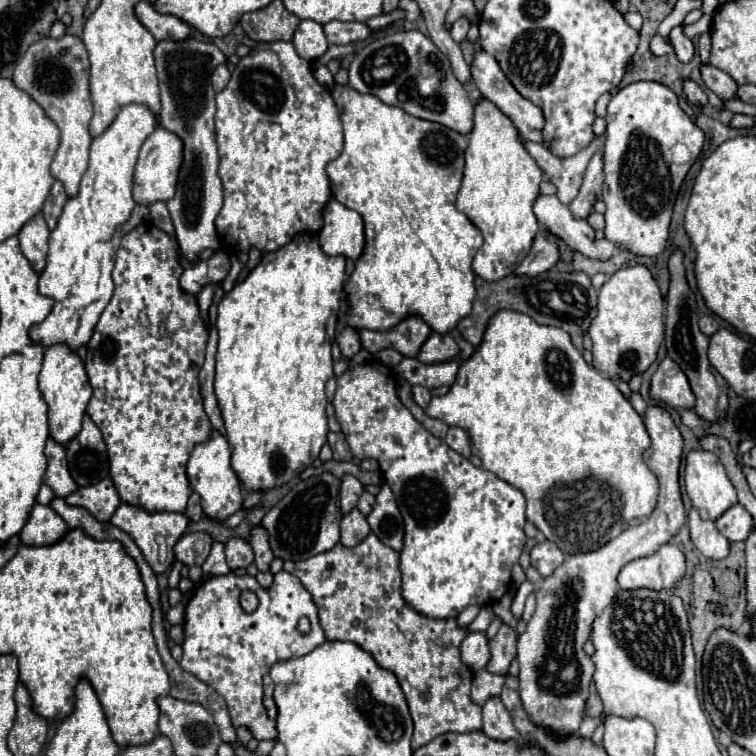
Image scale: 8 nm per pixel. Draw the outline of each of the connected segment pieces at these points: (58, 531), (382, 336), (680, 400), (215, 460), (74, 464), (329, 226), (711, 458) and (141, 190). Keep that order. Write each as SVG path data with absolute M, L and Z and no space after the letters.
M34 504L34 508L20 532L20 540L28 546L54 544L64 536L66 530L68 530L66 522L50 506Z
M408 316L400 320L394 328L384 330L384 332L372 332L372 330L362 330L360 338L362 344L390 344L394 350L398 350L402 356L414 358L422 346L422 342L430 336L430 326L420 318L420 316Z
M666 356L658 370L652 376L650 382L650 392L654 398L666 402L672 408L692 408L694 406L694 396L692 388L688 384L688 378L680 370L680 366Z
M218 432L212 434L212 438L204 444L198 444L188 460L188 480L194 492L200 494L202 498L202 508L204 514L216 522L224 522L228 516L232 516L236 510L240 510L242 506L242 488L240 488L240 480L236 476L236 472L232 472L232 464L230 464L230 444L224 436L220 436Z
M84 414L78 436L74 436L66 446L66 460L78 486L88 486L108 476L106 444L102 432L88 414Z
M332 198L324 206L324 228L320 230L320 246L330 256L342 254L350 260L358 260L360 252L364 252L362 216Z
M698 448L686 456L684 486L686 494L692 500L692 506L704 520L716 520L738 502L736 490L726 478L720 460L716 462L714 452Z
M156 128L144 142L138 164L134 170L134 202L150 206L158 200L168 202L174 196L176 182L178 182L178 166L182 164L182 142L176 134Z

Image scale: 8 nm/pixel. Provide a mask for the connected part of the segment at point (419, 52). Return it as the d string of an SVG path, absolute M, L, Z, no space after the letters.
M400 30L378 34L368 40L354 56L350 68L350 86L364 94L374 94L390 106L398 106L412 116L440 122L460 134L472 130L474 106L464 86L452 76L448 58L418 30Z

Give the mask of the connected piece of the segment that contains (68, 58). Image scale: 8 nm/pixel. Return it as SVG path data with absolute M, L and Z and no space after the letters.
M64 34L58 40L52 36L44 36L44 40L32 44L14 68L12 76L14 84L26 94L30 94L44 108L46 116L52 118L60 128L60 146L56 150L50 172L56 180L64 184L68 196L74 196L78 192L80 178L88 166L88 148L92 142L92 136L88 132L88 124L92 118L88 76L90 62L84 42L72 34Z

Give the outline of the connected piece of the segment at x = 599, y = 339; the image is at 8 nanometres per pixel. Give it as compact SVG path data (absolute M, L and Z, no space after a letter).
M644 264L622 268L604 282L604 286L600 288L600 296L598 296L598 316L592 320L588 334L594 344L592 346L594 368L604 372L612 380L616 378L630 380L630 376L644 372L656 360L656 352L664 340L664 296L658 288L656 278Z

